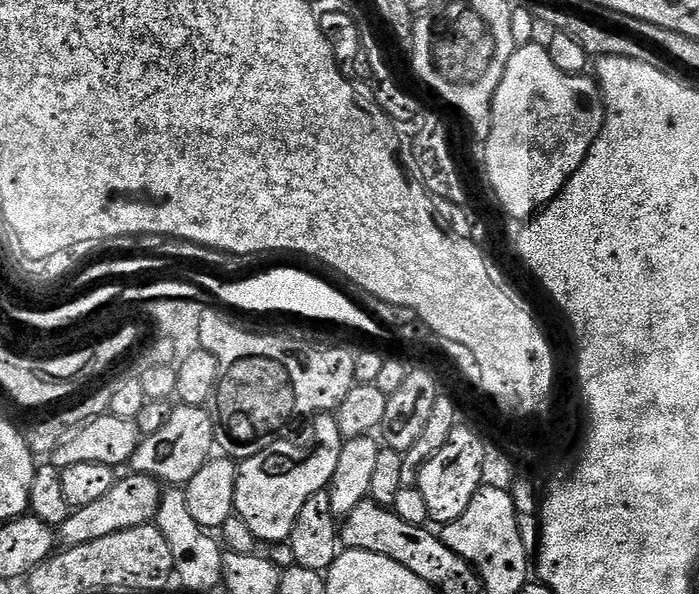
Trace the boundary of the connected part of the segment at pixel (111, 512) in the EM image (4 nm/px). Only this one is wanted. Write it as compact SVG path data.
M128 474L128 477L117 479L116 483L98 502L90 502L90 506L69 511L68 517L58 527L58 540L61 545L73 548L86 542L94 542L94 538L106 538L111 532L121 532L134 526L149 523L155 517L162 497L161 485L153 476Z

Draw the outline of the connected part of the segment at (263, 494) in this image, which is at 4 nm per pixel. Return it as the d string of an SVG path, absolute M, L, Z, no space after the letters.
M320 414L311 423L312 433L301 444L291 444L288 438L273 439L265 443L260 453L239 461L233 496L234 512L258 539L265 540L265 545L285 543L294 530L298 510L306 506L306 498L325 491L331 485L342 443L336 417Z

